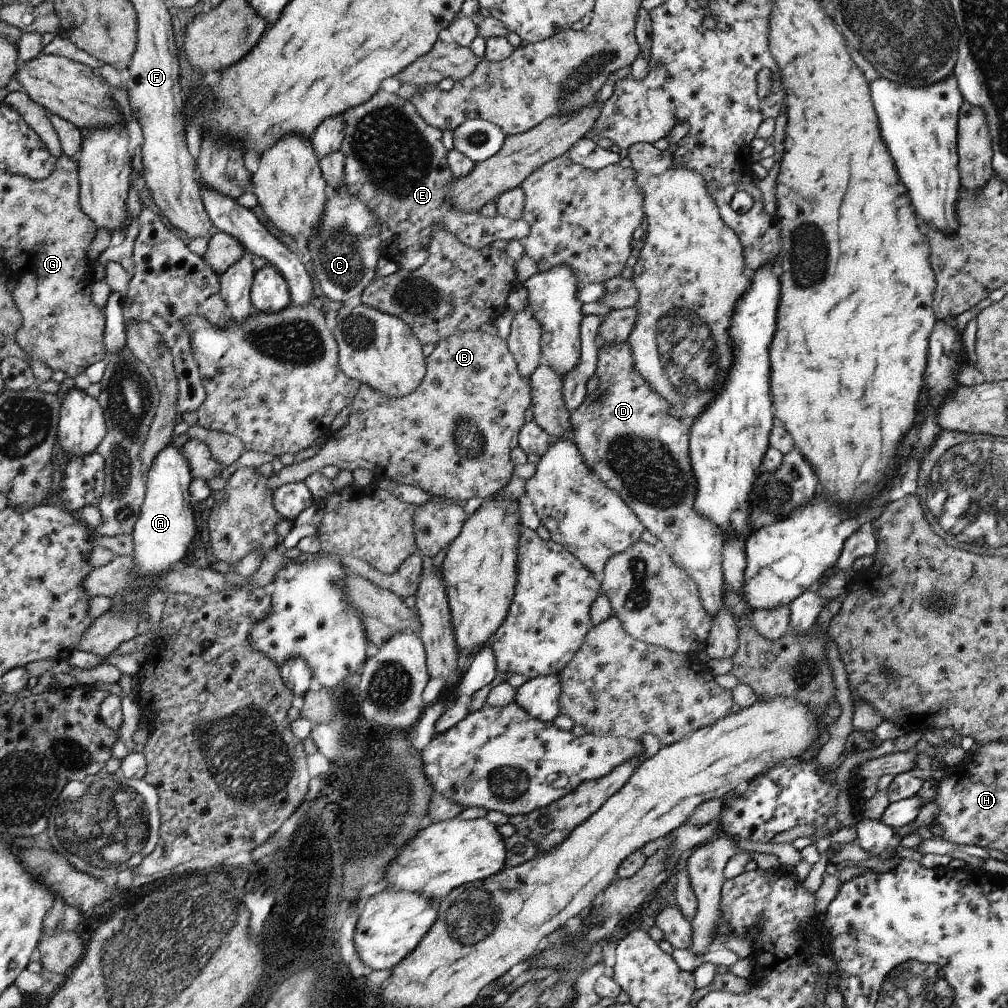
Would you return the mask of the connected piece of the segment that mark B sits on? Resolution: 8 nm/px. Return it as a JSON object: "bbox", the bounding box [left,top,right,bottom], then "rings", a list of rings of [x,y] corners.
{"bbox":[268,329,531,501],"rings":[[[480,329],[454,333],[441,340],[425,362],[424,378],[408,396],[390,398],[361,384],[360,392],[351,404],[348,422],[333,434],[334,439],[324,442],[316,454],[285,466],[279,474],[273,472],[268,477],[268,486],[275,491],[284,484],[304,481],[310,474],[321,472],[324,466],[332,464],[350,472],[366,468],[370,478],[381,476],[386,484],[411,484],[428,494],[455,501],[494,497],[510,482],[514,472],[510,452],[519,446],[518,433],[526,422],[526,410],[531,408],[531,379],[519,374],[507,340]]]}

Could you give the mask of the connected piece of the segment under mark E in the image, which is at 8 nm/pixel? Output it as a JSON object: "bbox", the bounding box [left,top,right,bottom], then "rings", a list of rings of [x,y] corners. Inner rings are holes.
{"bbox":[343,90,530,270],"rings":[[[380,90],[364,105],[345,110],[343,183],[354,198],[369,206],[380,228],[382,256],[393,260],[399,269],[416,270],[429,254],[430,238],[436,224],[476,250],[496,242],[526,238],[530,226],[521,218],[510,220],[498,213],[487,217],[480,212],[456,212],[450,204],[450,184],[456,180],[447,163],[442,144],[443,132],[430,126],[413,103]]]}

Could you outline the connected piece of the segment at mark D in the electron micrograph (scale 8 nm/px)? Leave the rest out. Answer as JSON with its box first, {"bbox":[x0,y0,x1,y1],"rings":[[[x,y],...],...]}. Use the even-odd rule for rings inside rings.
{"bbox":[569,341,725,618],"rings":[[[628,341],[622,344],[606,344],[606,346],[599,347],[597,367],[595,375],[598,377],[598,388],[592,393],[587,393],[584,402],[576,410],[569,412],[569,417],[572,425],[572,432],[575,434],[574,441],[578,450],[581,452],[582,459],[594,470],[596,474],[605,482],[608,488],[615,490],[618,496],[626,503],[626,506],[630,507],[630,510],[636,514],[640,519],[640,522],[646,527],[646,530],[653,536],[656,536],[658,542],[663,545],[663,548],[667,551],[668,556],[672,558],[674,564],[679,566],[682,570],[685,570],[698,585],[700,591],[700,598],[702,599],[702,606],[706,610],[706,614],[710,614],[712,618],[718,614],[718,610],[725,604],[723,603],[723,572],[722,572],[722,556],[724,546],[724,534],[722,530],[718,528],[713,522],[710,522],[708,518],[702,518],[700,514],[694,510],[694,500],[696,500],[696,478],[692,472],[692,465],[689,455],[689,426],[686,426],[684,422],[680,422],[678,418],[674,418],[670,414],[672,406],[670,402],[666,402],[658,392],[650,390],[650,386],[646,386],[646,380],[642,378],[642,374],[638,374],[634,370],[634,360],[632,360],[632,350],[630,350],[630,344]]]}

